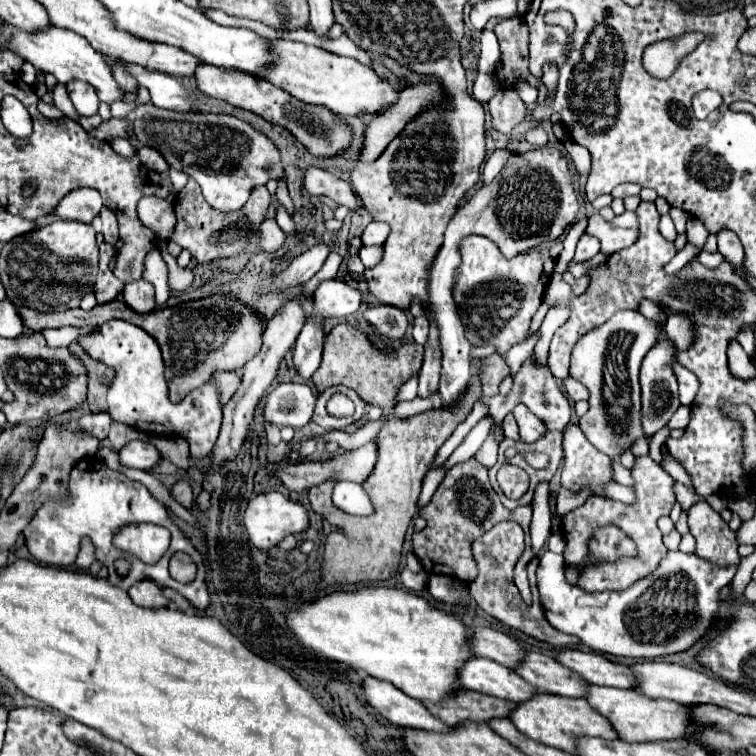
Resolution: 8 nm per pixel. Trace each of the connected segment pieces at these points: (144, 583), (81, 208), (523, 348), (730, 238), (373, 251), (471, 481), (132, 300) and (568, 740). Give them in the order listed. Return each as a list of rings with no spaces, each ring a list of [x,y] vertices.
[[[140,580],[140,582],[136,582],[128,590],[128,594],[130,594],[130,598],[136,604],[142,604],[146,608],[162,608],[162,606],[170,604],[170,600],[166,596],[162,596],[158,584],[152,582],[152,580]]]
[[[76,188],[60,200],[60,206],[56,206],[50,214],[60,220],[78,220],[78,222],[92,222],[92,218],[102,208],[102,196],[100,192],[92,188]]]
[[[534,332],[532,336],[528,336],[526,340],[514,344],[508,354],[506,354],[506,362],[510,364],[512,368],[512,374],[516,374],[520,370],[520,364],[524,364],[524,358],[528,358],[532,352],[534,352],[534,346],[536,342],[540,340],[540,332]]]
[[[728,228],[720,230],[716,234],[718,238],[718,250],[720,254],[734,266],[742,266],[742,260],[744,260],[744,250],[742,250],[742,244],[740,244],[740,238],[732,232],[728,232]]]
[[[362,246],[360,258],[366,268],[374,268],[382,260],[382,246]]]
[[[476,458],[454,464],[448,470],[446,478],[438,486],[438,490],[432,496],[430,504],[426,504],[420,510],[420,516],[428,524],[426,524],[426,528],[422,532],[416,532],[412,536],[412,542],[414,542],[414,554],[420,558],[424,570],[428,574],[456,576],[456,578],[460,578],[464,582],[470,582],[476,576],[476,564],[472,560],[472,552],[470,552],[472,540],[478,538],[480,534],[488,532],[496,522],[502,522],[502,520],[522,522],[524,532],[526,532],[526,550],[524,550],[515,565],[514,583],[524,602],[531,604],[532,593],[526,564],[534,558],[534,552],[532,552],[530,540],[528,540],[530,520],[532,520],[532,506],[518,506],[516,510],[508,510],[500,502],[500,496],[492,490],[490,482],[488,482],[488,470],[482,464],[476,464]]]
[[[136,280],[136,282],[130,282],[124,286],[124,302],[136,310],[136,312],[152,312],[156,308],[156,302],[154,302],[154,286],[146,280]]]
[[[538,692],[532,700],[528,700],[528,704],[516,704],[516,712],[512,712],[512,716],[508,718],[512,718],[512,724],[528,738],[566,750],[570,754],[576,750],[576,736],[600,736],[606,740],[616,738],[616,732],[610,726],[610,722],[604,716],[600,716],[584,698],[560,698],[554,694]]]

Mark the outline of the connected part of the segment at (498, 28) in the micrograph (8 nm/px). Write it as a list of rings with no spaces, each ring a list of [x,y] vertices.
[[[522,18],[502,20],[494,26],[494,32],[500,42],[500,62],[496,66],[496,76],[502,88],[512,88],[518,76],[524,76],[534,88],[540,84],[528,72],[528,27]]]

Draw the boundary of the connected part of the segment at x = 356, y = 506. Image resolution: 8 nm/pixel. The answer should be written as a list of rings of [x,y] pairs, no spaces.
[[[338,481],[333,489],[332,501],[336,508],[348,514],[366,514],[372,510],[364,488],[356,482]]]

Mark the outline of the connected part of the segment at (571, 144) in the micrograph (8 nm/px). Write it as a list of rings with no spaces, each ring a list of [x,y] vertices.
[[[566,140],[564,148],[566,148],[566,154],[570,156],[570,160],[574,164],[574,170],[580,176],[590,174],[590,170],[592,170],[592,156],[590,156],[590,152],[584,146],[578,146],[574,140]]]

